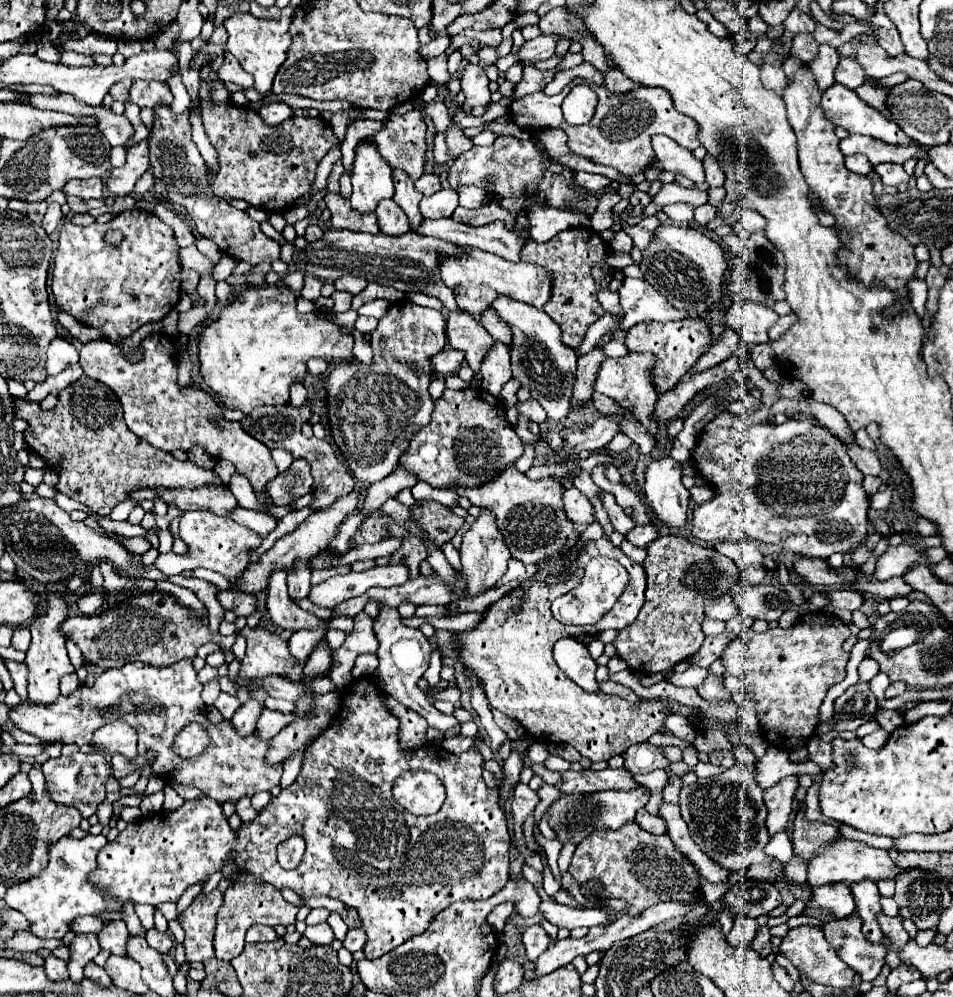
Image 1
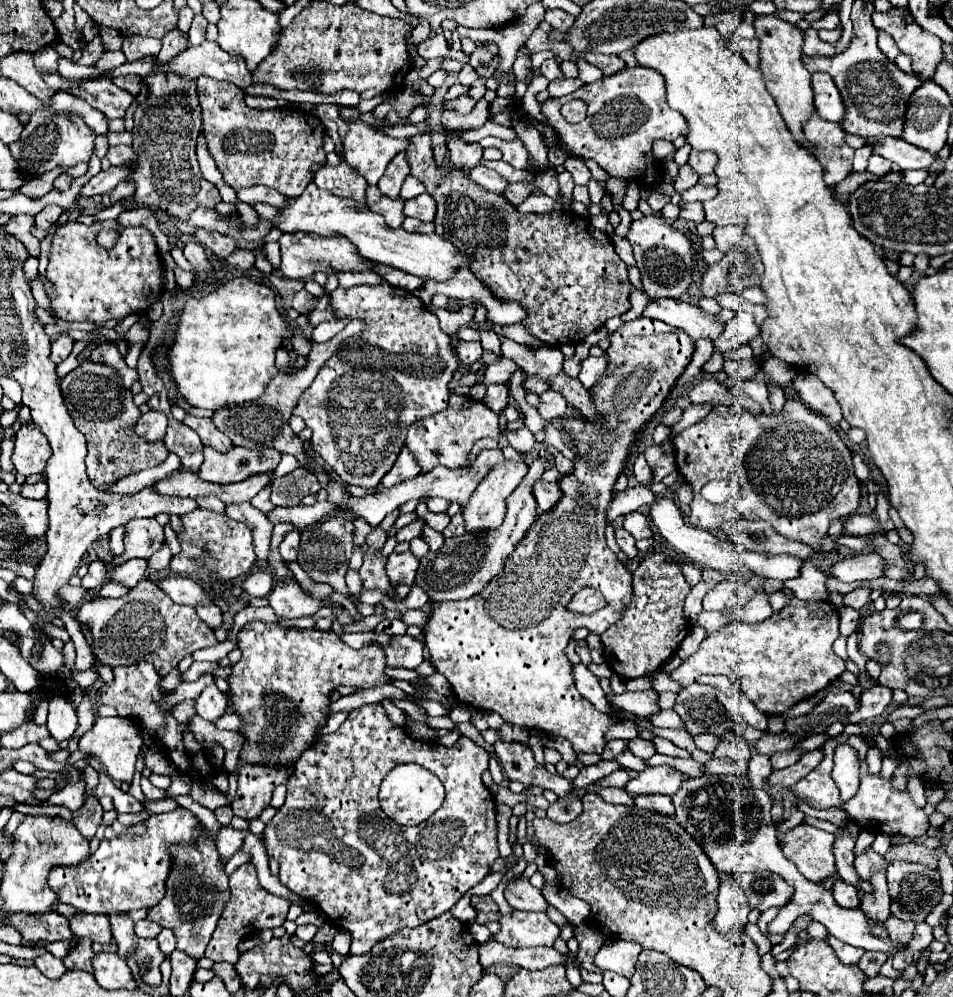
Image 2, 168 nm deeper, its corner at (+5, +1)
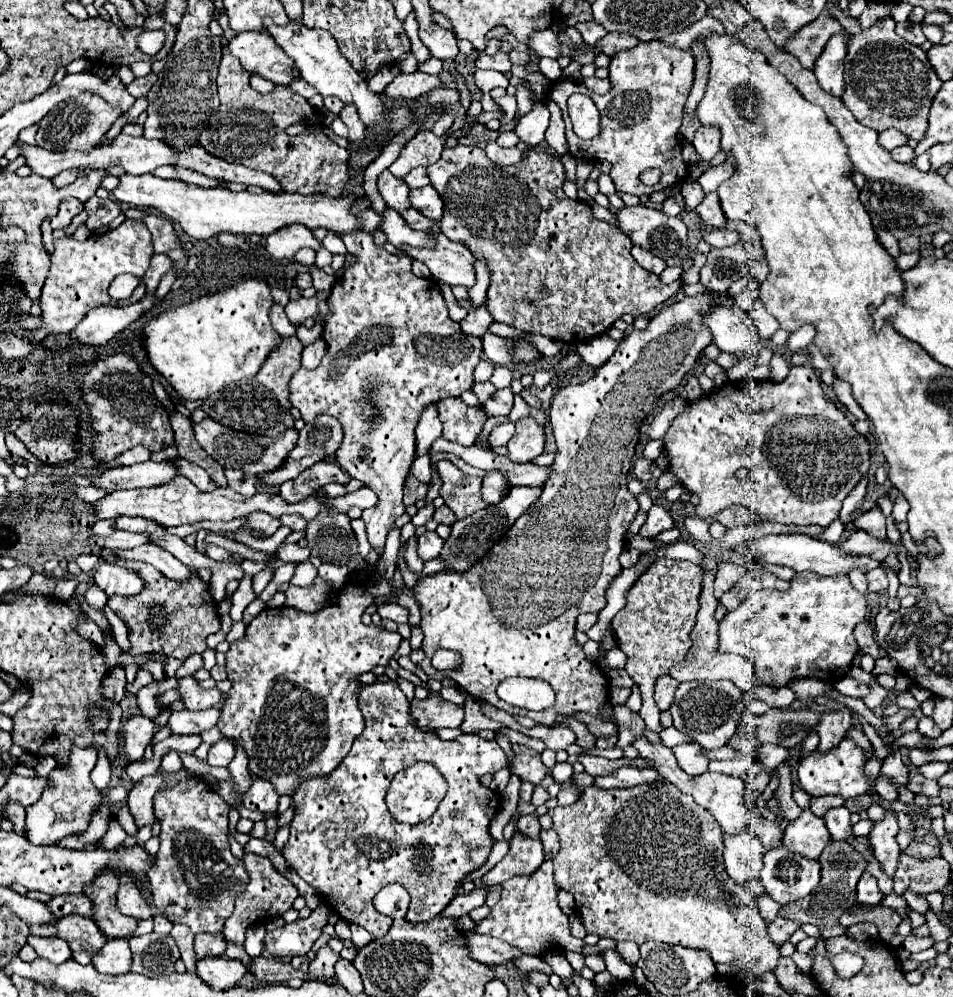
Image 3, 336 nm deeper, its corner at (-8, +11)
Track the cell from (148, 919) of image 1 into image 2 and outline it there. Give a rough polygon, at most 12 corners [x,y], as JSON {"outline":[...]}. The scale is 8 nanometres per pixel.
{"outline":[[150,920],[136,922],[140,938],[156,938],[160,926]]}

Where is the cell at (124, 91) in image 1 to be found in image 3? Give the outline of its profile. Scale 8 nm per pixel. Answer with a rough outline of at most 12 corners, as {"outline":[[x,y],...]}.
{"outline":[[157,74],[135,78],[127,86],[135,98],[145,96],[157,80]]}

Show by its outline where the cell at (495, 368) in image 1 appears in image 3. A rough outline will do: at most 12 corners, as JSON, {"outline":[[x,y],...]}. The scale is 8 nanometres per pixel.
{"outline":[[511,388],[495,390],[481,404],[487,418],[507,416],[513,406]]}

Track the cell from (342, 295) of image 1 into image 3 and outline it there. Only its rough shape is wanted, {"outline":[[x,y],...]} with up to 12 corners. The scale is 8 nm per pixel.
{"outline":[[339,234],[305,422],[331,414],[335,460],[377,494],[367,538],[405,512],[415,426],[473,386],[481,338],[409,258]]}

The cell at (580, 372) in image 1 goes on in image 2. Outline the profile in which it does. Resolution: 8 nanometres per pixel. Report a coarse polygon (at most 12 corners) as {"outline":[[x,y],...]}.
{"outline":[[556,390],[540,396],[538,412],[546,420],[580,416]]}

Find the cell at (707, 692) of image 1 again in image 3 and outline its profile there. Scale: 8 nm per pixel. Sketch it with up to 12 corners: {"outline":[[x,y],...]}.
{"outline":[[679,684],[673,726],[705,750],[725,746],[745,710],[743,692]]}

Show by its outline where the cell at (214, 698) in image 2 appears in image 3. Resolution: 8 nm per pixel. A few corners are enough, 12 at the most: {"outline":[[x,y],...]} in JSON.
{"outline":[[195,678],[177,684],[187,710],[207,710],[221,702],[217,688],[203,690]]}

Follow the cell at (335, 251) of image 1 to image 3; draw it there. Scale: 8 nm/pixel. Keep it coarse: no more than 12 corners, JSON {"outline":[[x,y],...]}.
{"outline":[[289,224],[267,236],[267,252],[279,260],[293,258],[305,246],[321,242],[301,224]]}

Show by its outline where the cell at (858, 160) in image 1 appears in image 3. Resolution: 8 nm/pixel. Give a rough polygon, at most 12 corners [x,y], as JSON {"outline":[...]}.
{"outline":[[899,130],[879,134],[883,148],[893,150],[907,144],[907,138]]}

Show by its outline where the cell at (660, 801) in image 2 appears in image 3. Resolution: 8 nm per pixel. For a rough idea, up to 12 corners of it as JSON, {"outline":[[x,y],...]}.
{"outline":[[623,766],[595,776],[593,784],[631,788],[661,778],[651,768]]}

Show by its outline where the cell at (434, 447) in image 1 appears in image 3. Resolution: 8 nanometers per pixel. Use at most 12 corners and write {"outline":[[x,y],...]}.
{"outline":[[461,398],[439,400],[443,438],[471,446],[487,416]]}

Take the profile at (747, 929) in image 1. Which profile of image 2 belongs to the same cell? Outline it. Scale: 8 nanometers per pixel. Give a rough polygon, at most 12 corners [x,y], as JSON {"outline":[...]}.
{"outline":[[738,876],[720,886],[714,926],[730,934],[748,924],[748,902]]}

